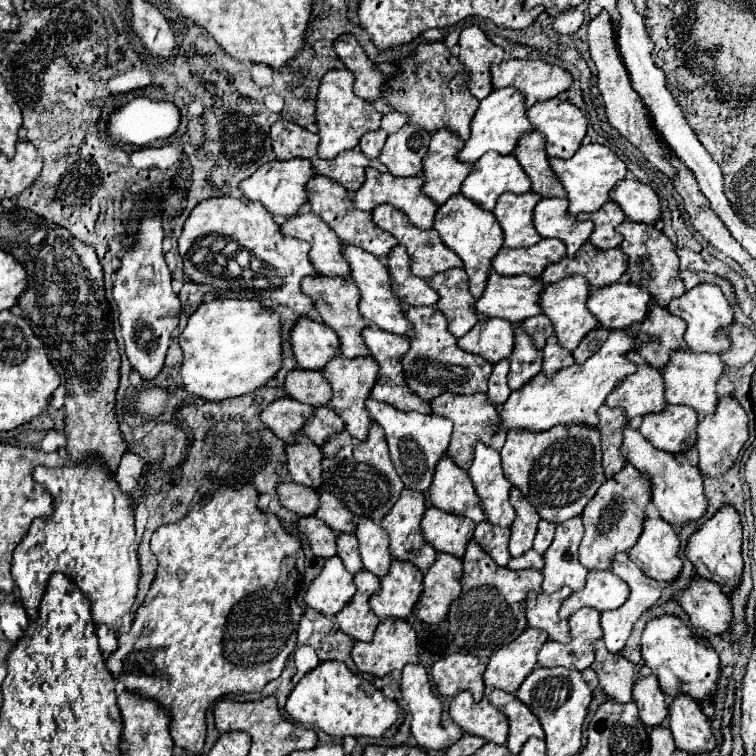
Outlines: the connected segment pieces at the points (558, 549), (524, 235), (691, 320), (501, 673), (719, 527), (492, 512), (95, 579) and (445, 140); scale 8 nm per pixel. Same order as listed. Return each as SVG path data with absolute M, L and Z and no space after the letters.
M581 518L565 520L557 524L555 540L545 552L545 568L543 568L543 592L551 594L563 586L569 586L573 592L585 586L587 568L581 566L577 558L577 548L583 538L583 522Z
M531 190L525 194L509 192L497 200L493 214L503 228L507 248L533 246L541 240L539 232L533 226L533 208L537 206L539 200L541 200L541 194Z
M699 284L693 290L687 290L683 296L675 298L669 308L673 316L679 316L687 322L685 342L691 352L713 352L721 354L731 348L731 340L727 336L727 328L733 324L733 308L729 306L727 298L723 296L717 284Z
M527 628L517 640L495 650L485 670L487 690L501 688L515 694L517 688L523 684L525 676L529 676L529 672L537 668L537 652L545 642L545 632Z
M721 508L711 520L707 520L691 538L685 548L687 558L693 562L697 576L711 580L715 584L721 584L727 588L727 592L733 592L741 584L743 574L743 558L741 558L741 526L739 526L739 514L735 508Z
M479 442L475 448L475 460L469 468L469 476L489 522L497 526L511 526L515 520L515 510L509 504L511 482L503 474L499 452Z
M97 460L87 464L69 464L65 468L45 468L37 466L33 472L33 480L39 482L51 496L55 498L55 512L47 520L35 520L27 532L27 536L21 540L21 544L15 548L13 554L13 566L11 574L21 590L21 600L27 610L29 620L37 620L39 602L43 598L43 592L47 588L47 580L51 574L61 572L73 578L77 588L83 592L85 598L91 602L91 616L93 624L107 624L111 630L117 630L119 620L131 612L135 594L137 594L137 582L139 582L139 560L135 550L135 518L131 508L131 498L123 494L115 482L113 476L109 476L107 468Z
M447 128L437 130L431 138L429 154L423 162L423 190L437 204L445 204L449 196L457 196L465 176L473 170L473 164L457 160L457 152L461 152L463 146L465 142Z

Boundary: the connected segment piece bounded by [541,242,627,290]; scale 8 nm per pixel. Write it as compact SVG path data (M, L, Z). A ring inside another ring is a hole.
M583 244L575 258L563 258L555 264L549 264L541 274L545 284L555 284L557 280L581 274L589 280L591 288L597 290L601 286L609 286L617 282L627 270L627 256L621 248L613 250L597 250L593 244Z

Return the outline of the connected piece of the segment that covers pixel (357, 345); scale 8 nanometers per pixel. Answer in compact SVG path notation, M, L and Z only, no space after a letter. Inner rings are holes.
M317 276L317 278L305 278L301 288L305 290L307 296L311 296L317 304L317 312L321 314L323 322L327 326L331 326L339 338L341 338L341 350L343 356L347 358L359 358L359 356L371 356L361 332L365 330L365 326L369 326L365 322L365 318L361 318L361 312L357 308L357 300L359 292L357 292L357 284L353 284L353 280L341 280L341 278L327 278L327 276Z

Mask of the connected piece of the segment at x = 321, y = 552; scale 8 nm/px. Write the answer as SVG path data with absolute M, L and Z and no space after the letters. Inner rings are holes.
M315 516L301 518L299 520L299 534L309 540L315 556L319 556L319 558L337 556L337 544L335 544L337 534L323 520L319 520Z

